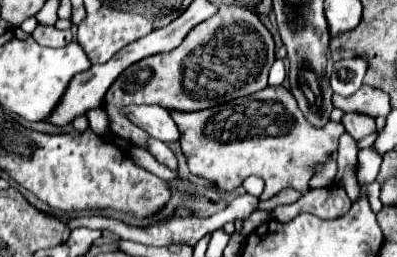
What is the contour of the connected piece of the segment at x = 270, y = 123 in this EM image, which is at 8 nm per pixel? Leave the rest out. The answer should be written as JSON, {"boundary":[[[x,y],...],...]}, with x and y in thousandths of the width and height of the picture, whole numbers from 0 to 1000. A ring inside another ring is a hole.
{"boundary":[[[673,335],[668,350],[531,428],[431,444],[461,514],[451,553],[481,677],[537,700],[557,739],[592,739],[617,693],[657,685],[668,700],[657,778],[693,763],[713,732],[773,747],[783,646],[829,615],[869,514],[859,475],[841,471],[826,475],[819,498],[788,498],[718,335]]]}

